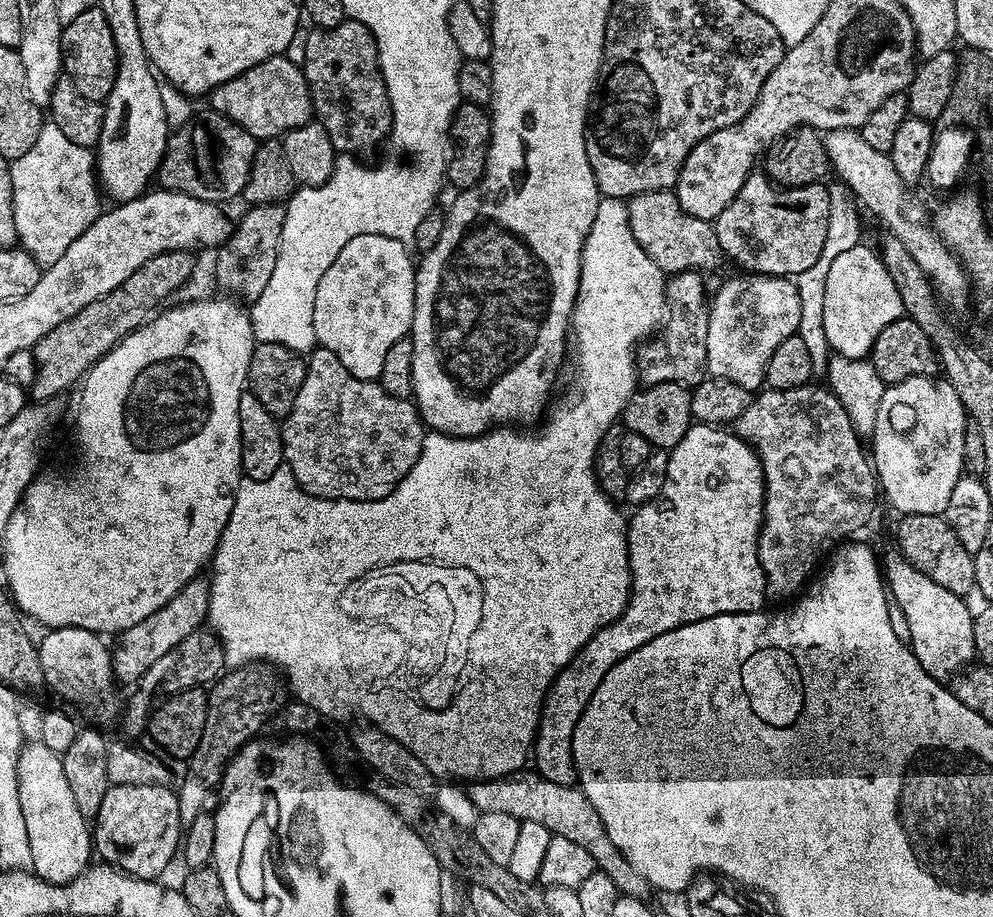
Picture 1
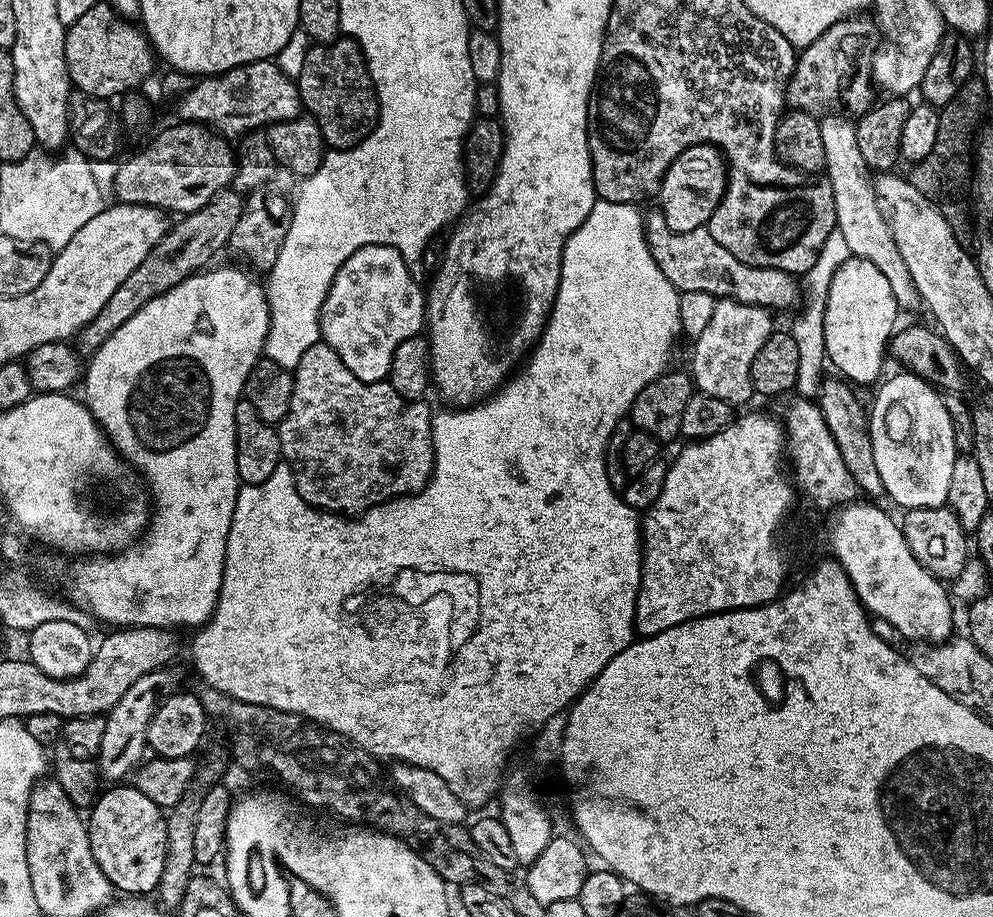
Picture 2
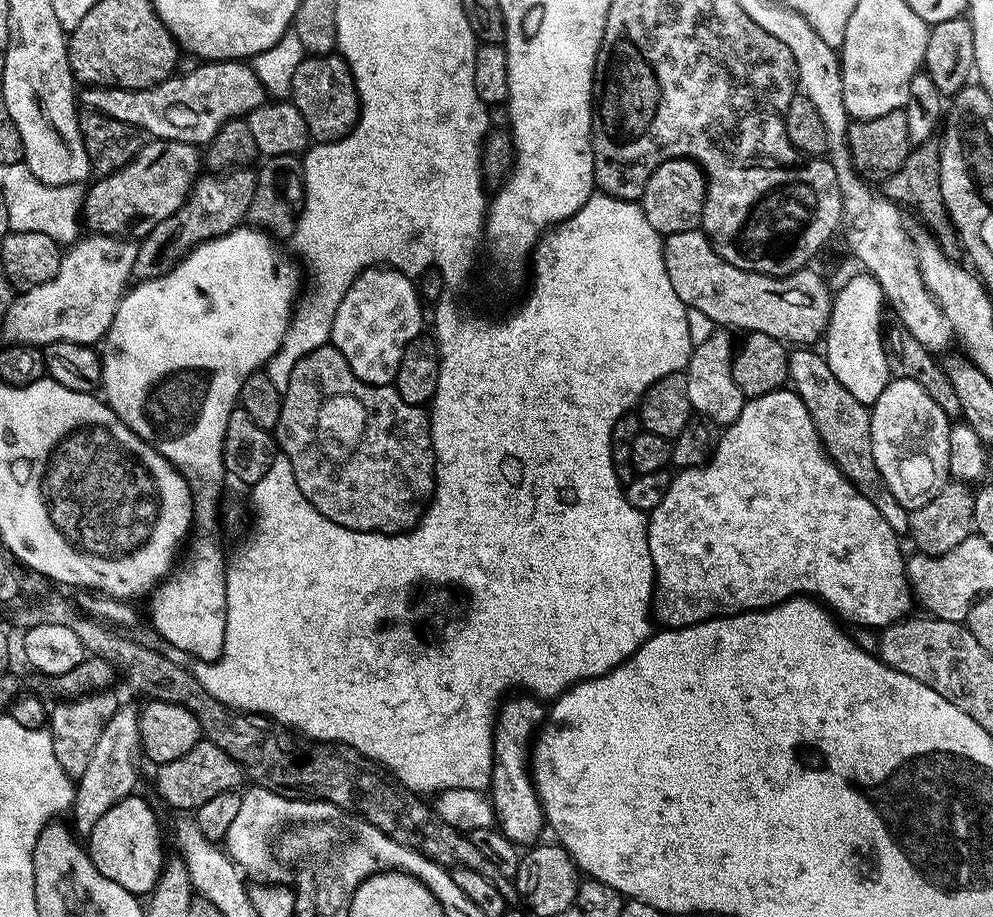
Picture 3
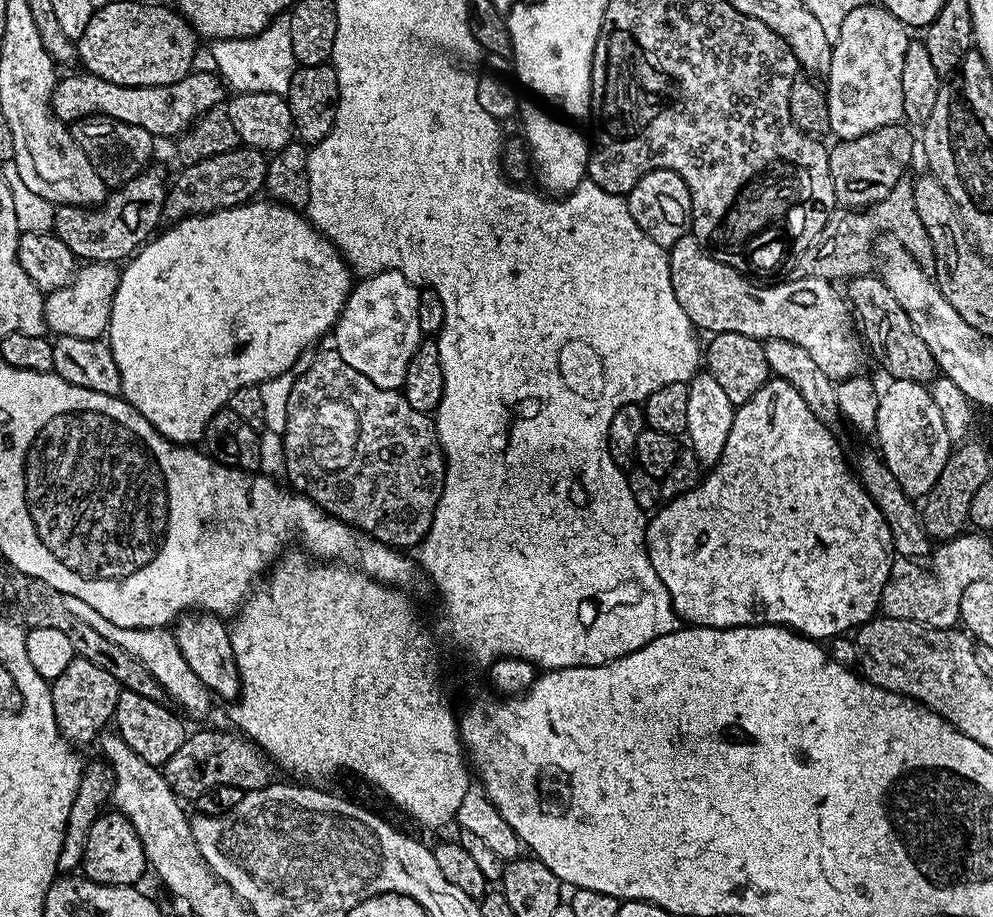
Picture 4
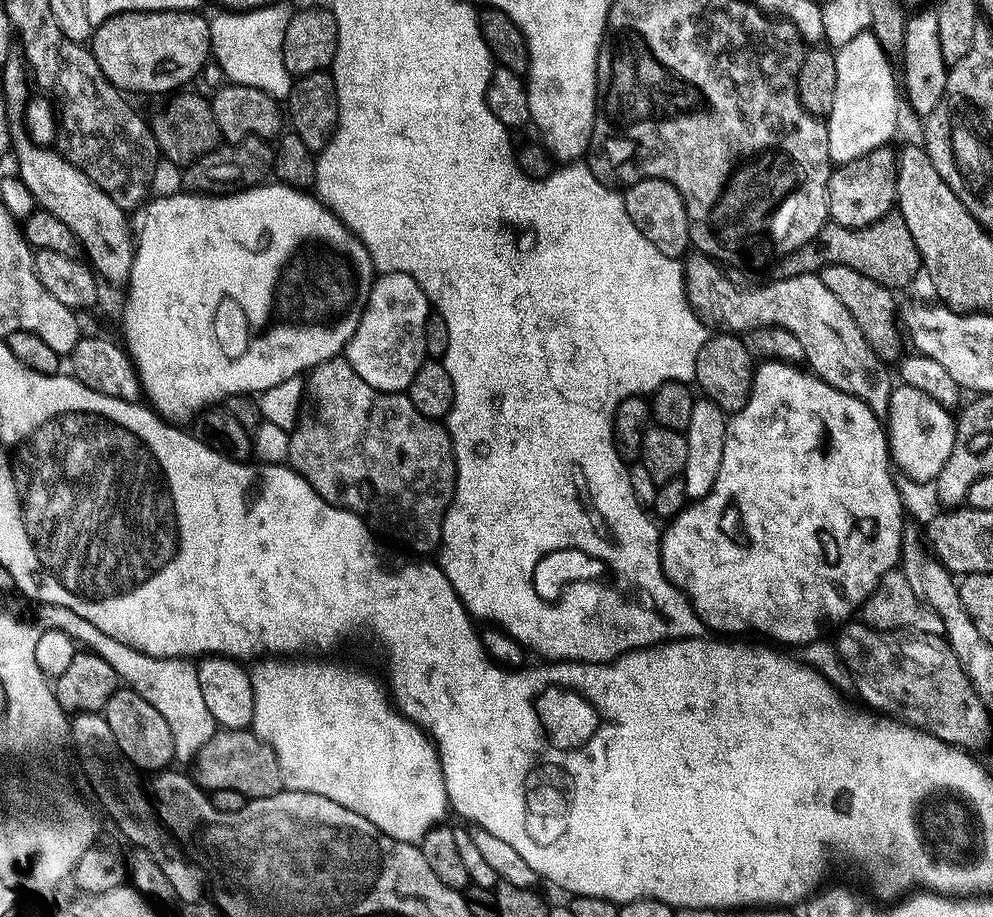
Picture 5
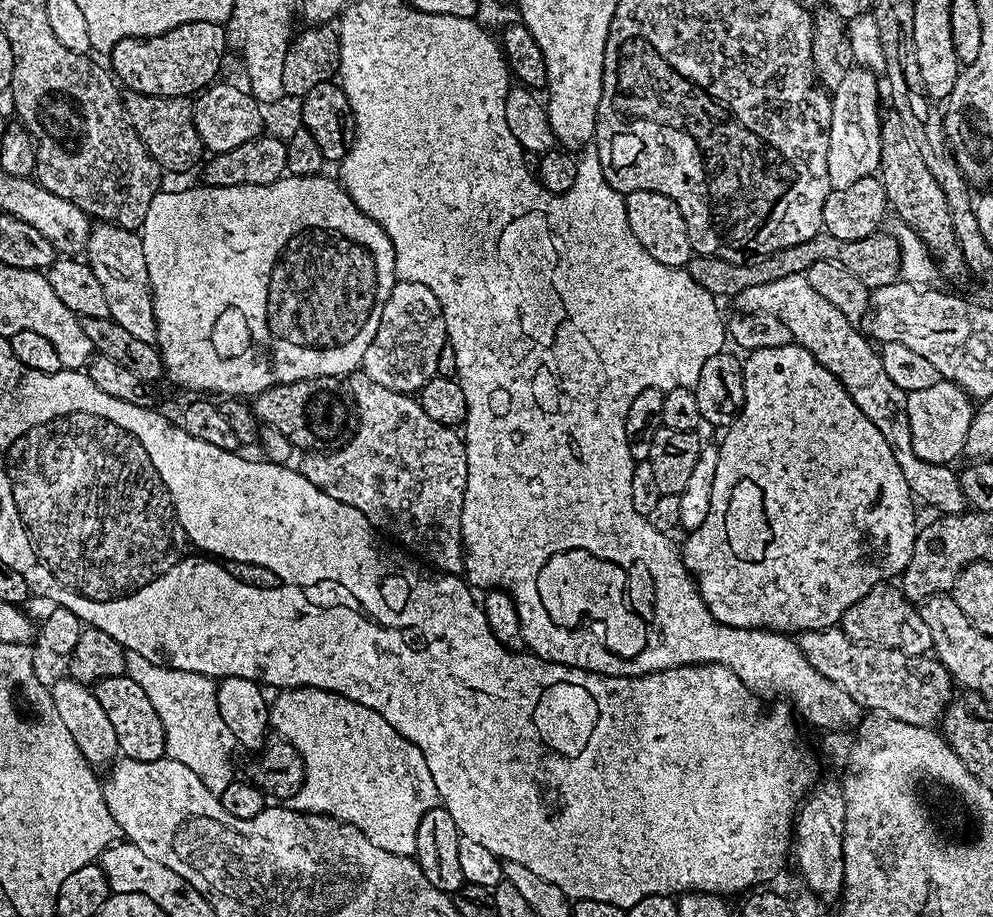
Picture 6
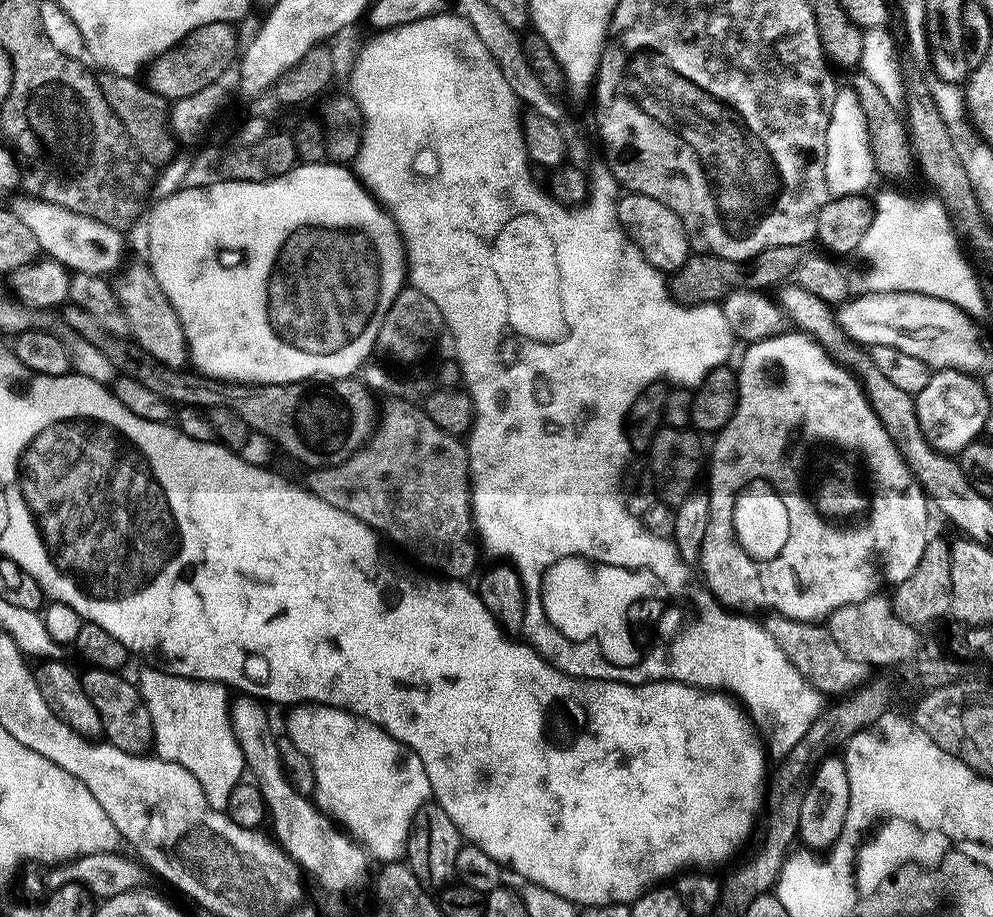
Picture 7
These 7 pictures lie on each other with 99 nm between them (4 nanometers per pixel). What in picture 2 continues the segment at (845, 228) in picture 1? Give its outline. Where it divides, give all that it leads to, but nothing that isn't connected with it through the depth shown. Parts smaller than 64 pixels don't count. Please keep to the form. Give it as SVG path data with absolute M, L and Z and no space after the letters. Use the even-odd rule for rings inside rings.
M832 232L830 238L826 238L826 246L818 254L818 262L810 266L808 272L803 273L802 284L802 309L804 313L790 325L790 331L794 342L798 342L798 378L795 391L804 398L814 398L820 393L820 385L825 379L824 352L829 351L828 330L826 327L826 302L830 282L834 282L834 274L838 274L838 266L847 260L850 253L846 246L846 238L842 238L840 232Z

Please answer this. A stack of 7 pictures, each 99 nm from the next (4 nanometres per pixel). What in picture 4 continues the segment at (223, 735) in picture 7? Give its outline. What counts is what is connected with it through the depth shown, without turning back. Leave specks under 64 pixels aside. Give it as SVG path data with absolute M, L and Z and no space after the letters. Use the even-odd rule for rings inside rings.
M66 596L66 607L72 613L78 614L78 618L82 618L82 622L86 622L86 626L98 630L98 634L102 634L102 638L110 638L110 642L122 646L122 650L126 650L126 654L130 654L135 660L142 662L142 666L146 666L146 670L150 670L153 678L164 687L165 697L177 709L185 708L192 716L207 714L208 699L210 699L208 687L200 681L198 674L194 674L194 670L190 670L190 662L186 662L186 658L182 658L182 650L178 646L176 637L168 628L118 626L114 622L110 622L110 618L102 618L102 614L98 614L98 610L94 610L94 606L82 602L82 598L73 596Z

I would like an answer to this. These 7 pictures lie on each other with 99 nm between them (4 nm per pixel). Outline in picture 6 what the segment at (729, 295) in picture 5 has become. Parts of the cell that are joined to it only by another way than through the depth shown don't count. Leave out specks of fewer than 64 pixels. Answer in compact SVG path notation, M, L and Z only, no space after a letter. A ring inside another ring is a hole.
M807 275L778 278L778 282L766 282L766 286L750 286L735 296L734 304L737 313L774 314L778 322L783 322L790 329L793 341L810 350L810 354L814 354L814 358L822 362L822 366L826 366L834 378L838 378L846 394L850 394L854 406L858 406L858 410L862 410L862 414L874 422L882 438L886 438L886 446L890 446L890 454L894 454L894 462L898 462L898 470L902 470L906 486L910 486L913 497L921 505L929 504L943 515L960 515L967 509L957 469L946 464L931 464L914 454L914 438L910 434L910 418L906 414L908 393L894 386L892 379L886 375L873 341L867 335L864 337L856 329L859 327L848 320L838 306L830 306L822 294L816 293Z

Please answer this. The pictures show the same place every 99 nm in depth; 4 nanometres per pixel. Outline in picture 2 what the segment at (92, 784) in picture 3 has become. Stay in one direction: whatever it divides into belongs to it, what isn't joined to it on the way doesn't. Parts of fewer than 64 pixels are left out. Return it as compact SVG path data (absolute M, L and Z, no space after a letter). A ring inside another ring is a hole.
M178 664L144 674L105 715L102 743L97 756L97 771L103 781L110 780L108 782L112 784L125 781L143 763L148 750L149 722L156 713L156 707L165 697L175 695L181 689L183 680L184 672Z

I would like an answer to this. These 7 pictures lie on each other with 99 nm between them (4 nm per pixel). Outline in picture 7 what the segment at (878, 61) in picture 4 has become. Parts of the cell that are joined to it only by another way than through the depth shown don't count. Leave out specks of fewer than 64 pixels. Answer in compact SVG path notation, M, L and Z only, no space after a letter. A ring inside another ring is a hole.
M844 86L836 93L830 126L826 130L826 186L833 197L864 194L872 184L872 175L877 175L876 159L870 150L868 123L862 114L858 98L851 87Z

